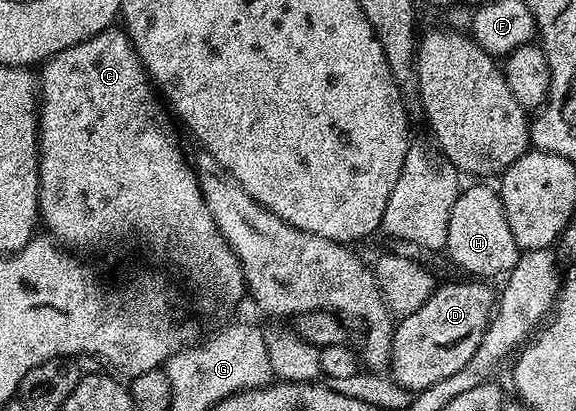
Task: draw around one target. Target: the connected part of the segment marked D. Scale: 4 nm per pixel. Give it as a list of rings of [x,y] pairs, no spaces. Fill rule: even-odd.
[[[468,281],[472,283],[448,283],[445,287],[437,286],[431,297],[422,305],[422,309],[414,309],[414,313],[403,316],[395,324],[392,332],[392,362],[390,378],[400,387],[413,393],[435,385],[438,381],[449,379],[470,357],[474,357],[474,349],[482,341],[488,324],[494,314],[497,296],[487,287],[484,281]]]

